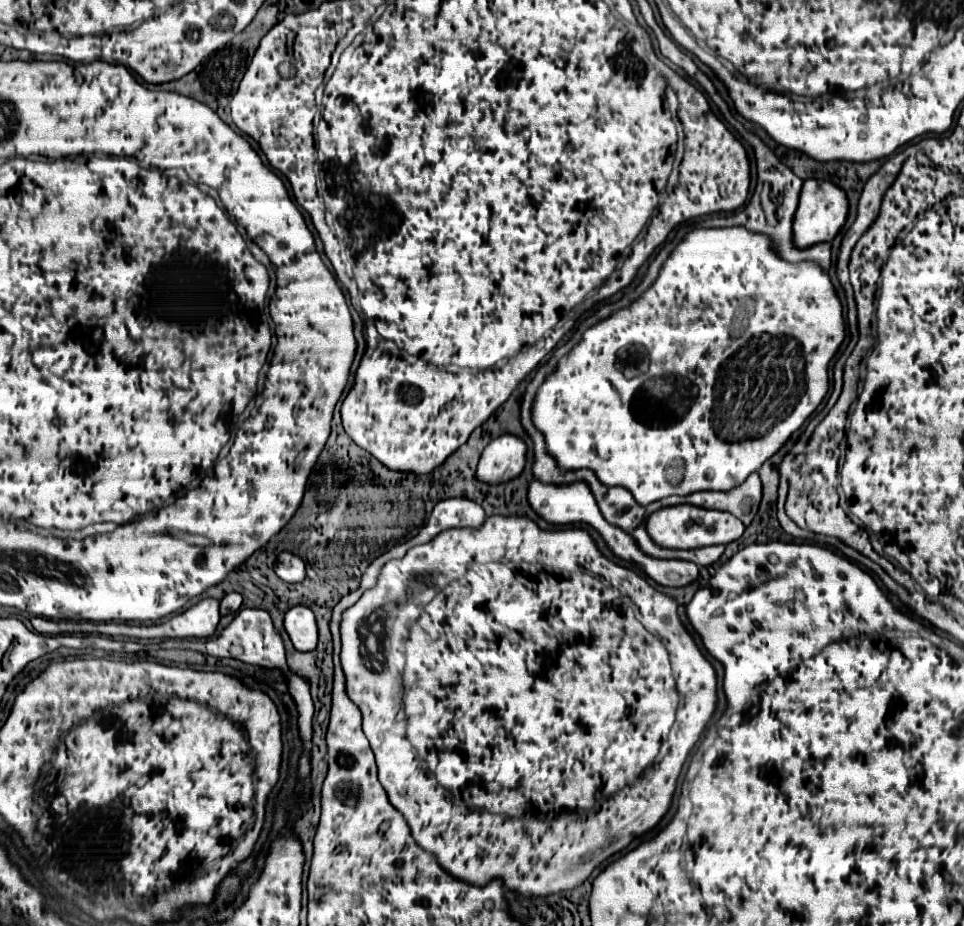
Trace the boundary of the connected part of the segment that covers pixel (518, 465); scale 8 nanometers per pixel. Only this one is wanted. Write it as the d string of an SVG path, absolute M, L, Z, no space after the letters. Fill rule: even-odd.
M504 434L492 440L482 452L476 476L482 482L508 482L518 476L526 466L528 446L516 434Z

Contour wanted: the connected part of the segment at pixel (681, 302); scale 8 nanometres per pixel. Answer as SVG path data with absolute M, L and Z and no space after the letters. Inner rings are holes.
M704 228L684 236L670 258L664 262L656 282L628 308L612 314L584 332L582 342L558 362L554 374L546 378L534 400L534 424L546 436L548 452L558 460L562 468L592 468L606 486L628 488L638 504L662 500L678 494L686 496L698 490L730 490L756 472L780 446L796 432L804 420L818 408L828 392L828 362L836 354L844 340L842 306L836 298L834 286L828 274L814 262L786 264L770 250L770 238L748 232L744 228ZM618 360L628 360L628 378L618 370Z

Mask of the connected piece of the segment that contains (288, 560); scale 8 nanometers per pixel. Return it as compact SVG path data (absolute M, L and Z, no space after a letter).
M280 552L278 554L278 562L274 566L274 572L278 574L278 578L282 578L288 584L302 582L304 576L306 576L302 560L296 554L290 554L290 552Z

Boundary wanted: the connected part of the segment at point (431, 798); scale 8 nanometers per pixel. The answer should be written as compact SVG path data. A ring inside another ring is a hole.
M490 516L490 518L486 518L486 520L484 520L484 524L482 524L482 526L480 526L480 528L460 528L460 530L456 530L456 532L454 532L454 530L444 530L444 532L440 532L440 534L438 534L438 536L434 536L434 538L432 538L432 540L430 540L430 542L426 542L426 544L418 544L418 546L414 546L414 548L410 548L410 550L408 550L408 552L406 552L406 556L404 556L404 558L398 558L398 560L388 560L388 562L386 562L386 564L384 564L384 566L382 566L382 570L380 570L380 576L378 576L378 582L376 582L376 586L374 586L374 588L370 588L370 590L366 590L366 592L364 592L364 594L362 594L362 598L360 598L360 600L358 600L358 602L356 602L356 604L354 604L354 606L350 606L350 608L346 608L346 610L344 610L344 612L342 612L342 622L340 622L340 634L342 634L342 652L340 652L340 664L342 664L342 670L344 670L344 676L346 676L346 694L348 694L348 698L350 698L350 700L352 700L352 702L354 702L354 704L356 704L356 706L358 706L358 708L360 708L360 712L362 712L362 730L364 730L364 734L366 734L366 738L368 738L368 740L370 740L370 746L372 746L372 752L374 752L374 756L376 756L376 766L378 766L378 780L380 780L380 784L382 784L382 788L384 788L384 790L386 790L386 794L388 794L388 798L390 798L390 804L392 804L392 806L394 806L394 808L398 808L398 812L400 812L400 814L402 814L402 816L404 816L404 818L406 818L406 824L408 824L408 826L410 826L410 830L412 830L412 838L414 838L414 840L416 840L416 844L418 844L418 846L420 846L420 848L422 848L422 850L426 850L426 852L430 852L430 854L432 854L432 856L434 856L434 858L436 858L436 860L438 860L438 864L440 864L440 866L442 866L442 868L444 868L444 870L446 870L446 872L448 872L448 874L452 874L452 876L454 876L454 878L458 878L458 880L462 880L462 882L466 882L466 884L472 884L472 886L478 886L478 888L482 888L482 886L486 886L486 884L488 884L488 882L492 882L492 880L502 880L502 884L504 884L504 888L506 888L506 890L512 890L512 892L516 892L516 894L522 894L522 896L528 896L528 898L530 898L530 896L548 896L548 894L564 894L564 892L568 892L568 890L574 890L574 888L578 888L578 886L582 886L582 884L584 884L584 882L586 882L586 880L588 880L588 878L590 878L590 874L592 874L592 872L594 872L594 870L596 870L596 868L598 868L598 866L600 866L600 864L604 864L604 862L606 862L606 860L608 860L608 858L610 858L610 856L614 856L614 854L618 854L618 852L620 852L620 850L624 850L624 848L626 848L626 846L628 846L628 844L630 844L630 842L632 842L632 840L634 840L634 838L638 838L638 836L642 836L642 834L646 834L646 832L650 832L650 830L652 830L652 828L656 828L656 826L658 826L658 824L660 824L660 820L662 820L662 818L664 818L664 816L666 816L666 814L668 814L668 810L670 810L670 804L672 804L672 798L674 798L674 790L676 790L676 782L678 782L678 776L680 776L680 772L682 772L682 766L684 766L684 762L686 762L686 758L688 758L688 755L689 755L689 754L690 754L690 751L691 751L691 749L692 749L692 748L694 748L694 744L696 744L696 742L698 742L698 740L700 740L700 736L702 736L702 734L704 734L704 730L706 730L706 726L708 726L708 724L710 724L710 720L712 720L712 718L714 718L714 714L716 714L716 706L718 706L718 694L716 694L716 684L718 684L718 678L716 678L716 670L714 670L714 666L712 666L712 662L710 662L710 660L708 660L708 658L706 658L706 656L704 656L704 654L702 654L702 652L700 652L700 648L698 648L698 644L696 644L696 640L694 640L694 638L692 638L692 634L690 634L690 632L688 632L688 630L686 630L686 628L684 628L684 624L683 624L683 623L682 623L682 622L681 622L681 620L680 620L680 616L678 616L678 600L676 600L676 598L674 598L674 596L670 596L670 594L666 594L666 592L660 592L660 590L658 590L658 588L656 588L656 586L652 586L652 584L650 584L650 582L648 582L648 580L646 580L646 578L642 578L642 576L640 576L640 574L636 574L636 572L634 572L634 570L628 570L628 568L622 568L622 566L618 566L618 564L614 564L614 562L610 562L610 560L608 560L608 558L606 558L606 556L604 556L604 554L602 554L602 552L600 552L600 550L598 550L598 546L596 546L596 542L594 542L594 538L592 538L592 536L590 536L590 534L588 534L588 530L584 530L584 528L578 528L578 526L572 526L572 528L564 528L564 530L542 530L542 528L540 528L540 526L538 526L538 524L536 524L536 522L534 522L534 520L530 520L530 518L528 518L528 516ZM482 552L484 552L484 554L488 554L488 558L490 558L490 560L488 560L488 562L476 562L476 564L474 564L474 560L482 560ZM496 554L498 554L498 556L500 556L500 558L498 558L498 560L494 560L494 558L492 558L492 556L496 556ZM424 604L426 604L426 608L424 608L424 612L422 612L422 616L420 616L420 614L418 614L418 610L420 610L420 606L424 606ZM642 616L644 616L644 617L646 617L646 619L648 619L648 624L649 624L649 625L648 625L648 628L649 628L649 629L654 629L654 634L652 634L652 632L648 632L648 630L646 630L646 628L644 628L644 622L640 622L640 618L642 618ZM660 750L661 750L661 751L662 751L662 752L663 752L663 753L665 753L665 754L664 754L664 755L663 755L663 757L662 757L662 759L661 759L661 762L660 762L660 764L656 764L656 758L658 758L658 754L660 754Z

